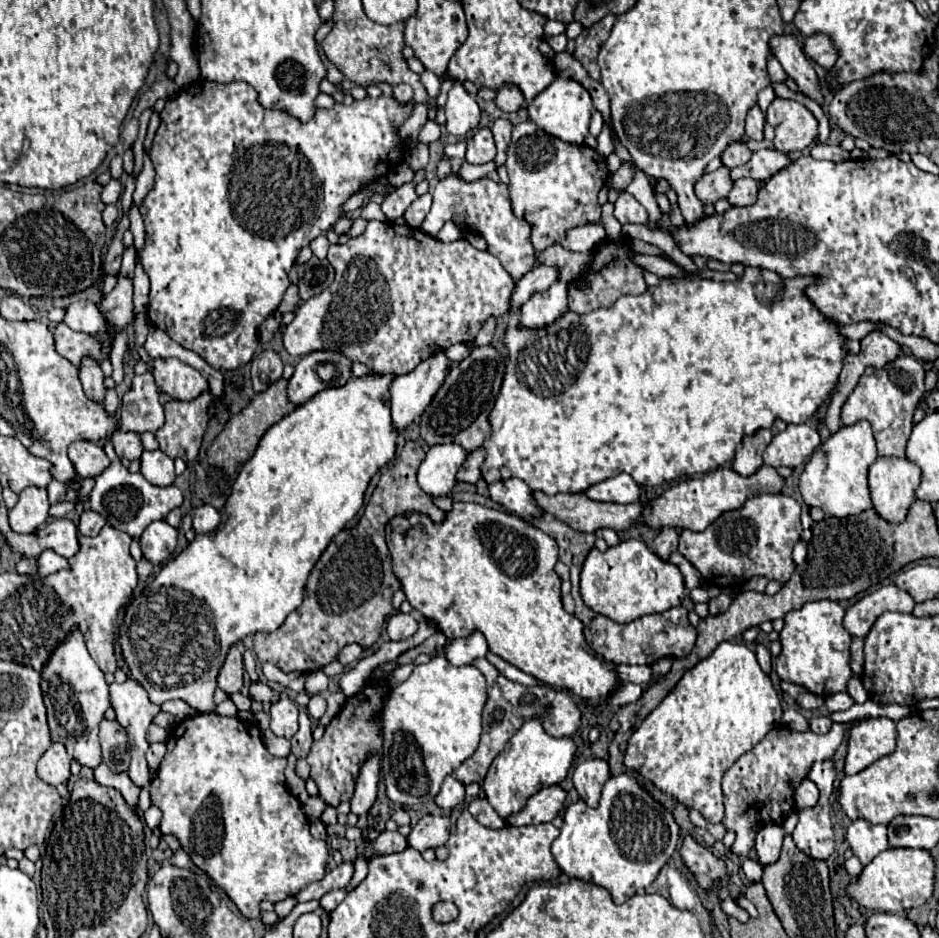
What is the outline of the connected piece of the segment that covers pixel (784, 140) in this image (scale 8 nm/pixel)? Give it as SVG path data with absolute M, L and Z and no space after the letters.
M777 97L765 115L775 129L773 143L777 151L803 151L817 141L819 121L803 103Z

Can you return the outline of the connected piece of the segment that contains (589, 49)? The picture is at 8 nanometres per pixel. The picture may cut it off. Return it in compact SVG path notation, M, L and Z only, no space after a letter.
M609 13L605 15L601 21L597 21L595 25L591 27L585 27L581 31L581 35L577 37L577 47L575 47L575 59L587 69L587 73L599 81L599 65L597 65L597 53L599 53L599 47L609 39L609 33L611 33L611 27L615 23L615 15Z

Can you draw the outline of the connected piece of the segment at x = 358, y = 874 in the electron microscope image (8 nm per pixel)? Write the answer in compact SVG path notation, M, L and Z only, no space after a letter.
M358 857L354 861L354 867L355 867L355 871L354 871L353 877L350 881L350 884L347 886L347 889L349 889L349 891L352 891L353 889L355 889L355 887L357 887L357 885L359 885L359 883L363 879L365 879L365 877L368 874L367 861Z

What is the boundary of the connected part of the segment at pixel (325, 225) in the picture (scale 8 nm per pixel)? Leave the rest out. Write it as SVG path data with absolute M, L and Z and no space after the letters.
M199 81L187 89L181 89L179 95L169 99L165 109L161 111L161 125L151 143L155 185L139 205L143 223L145 223L145 247L139 253L139 261L151 279L151 293L149 293L151 299L149 299L149 311L147 311L151 323L163 329L181 347L201 355L217 371L233 371L249 363L259 345L257 327L279 307L279 301L285 289L291 285L287 279L287 271L293 267L299 249L303 245L309 245L311 239L315 239L317 235L325 235L337 223L337 219L343 213L343 203L353 193L361 191L365 185L377 181L379 177L385 177L391 167L403 161L405 145L399 137L399 129L413 113L413 107L415 107L415 101L401 103L395 97L383 97L383 95L377 99L373 97L365 97L359 101L347 99L343 103L335 103L331 109L317 109L315 115L307 123L303 123L283 109L261 107L257 101L255 89L245 81L231 81L231 83Z

